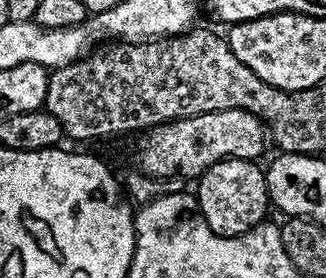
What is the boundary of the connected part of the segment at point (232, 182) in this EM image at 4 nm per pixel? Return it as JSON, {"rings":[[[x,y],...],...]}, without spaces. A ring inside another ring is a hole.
{"rings":[[[227,158],[211,166],[195,183],[194,202],[198,207],[199,217],[206,220],[215,234],[237,238],[265,221],[267,214],[264,213],[270,210],[268,179],[265,171],[261,167],[259,170],[256,165],[255,161]]]}

